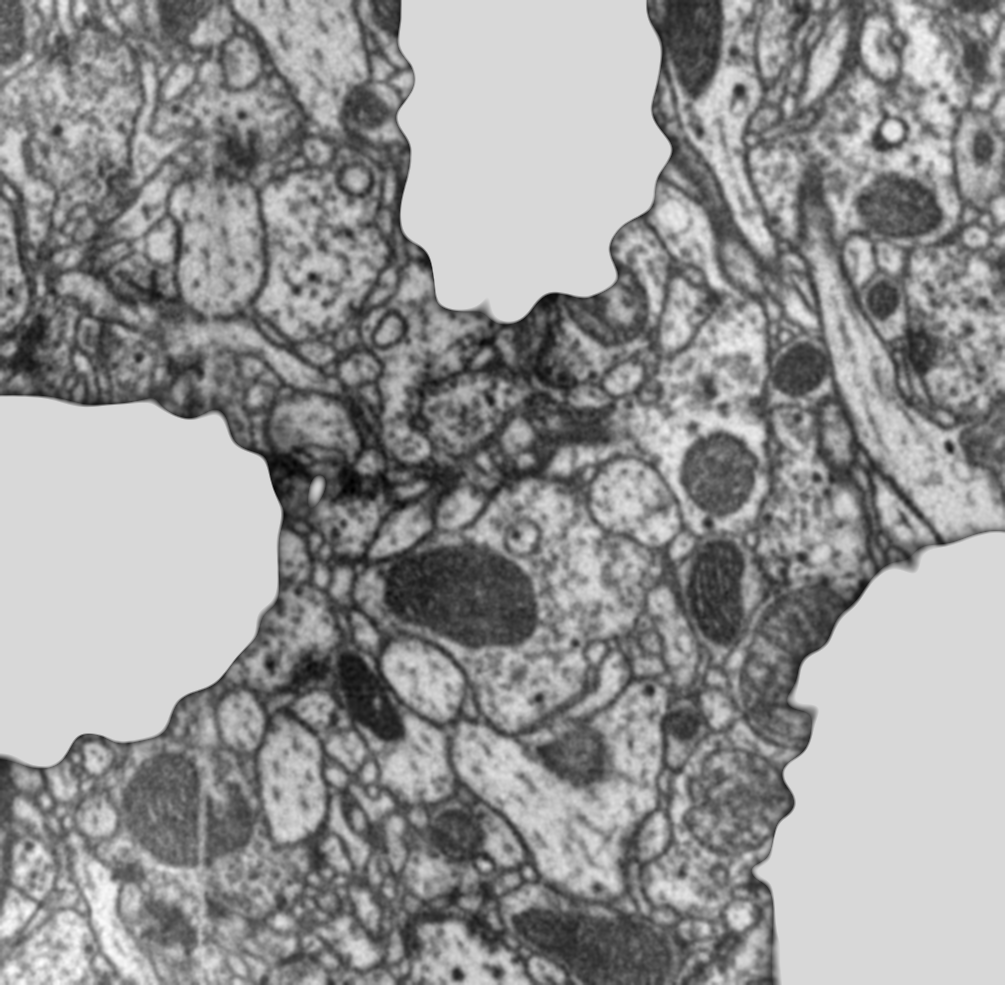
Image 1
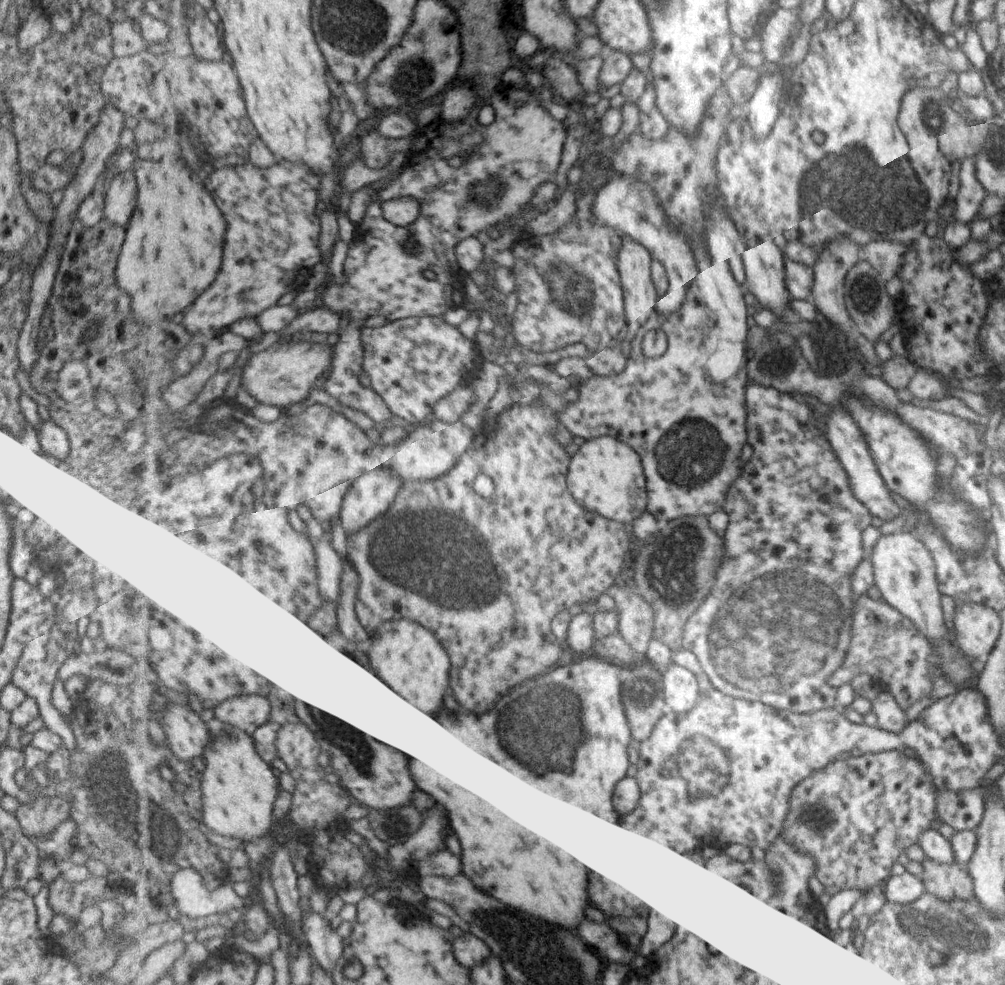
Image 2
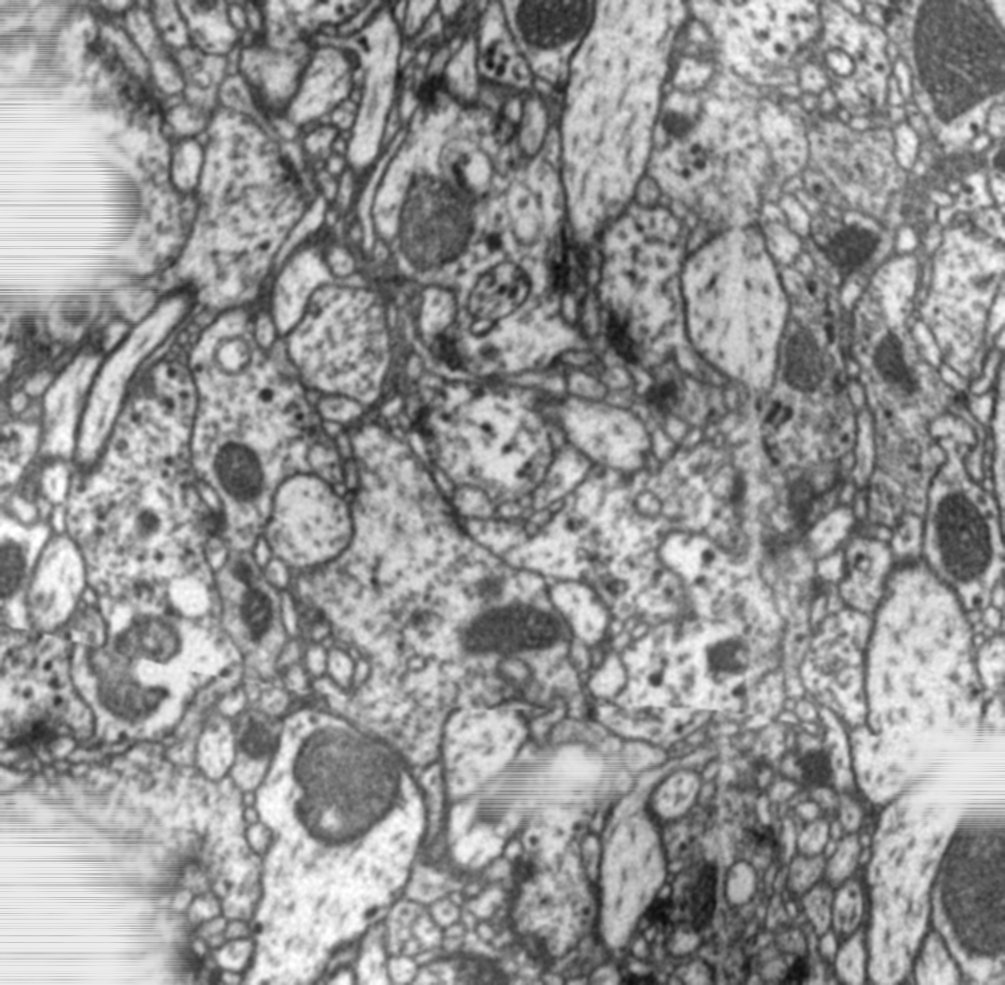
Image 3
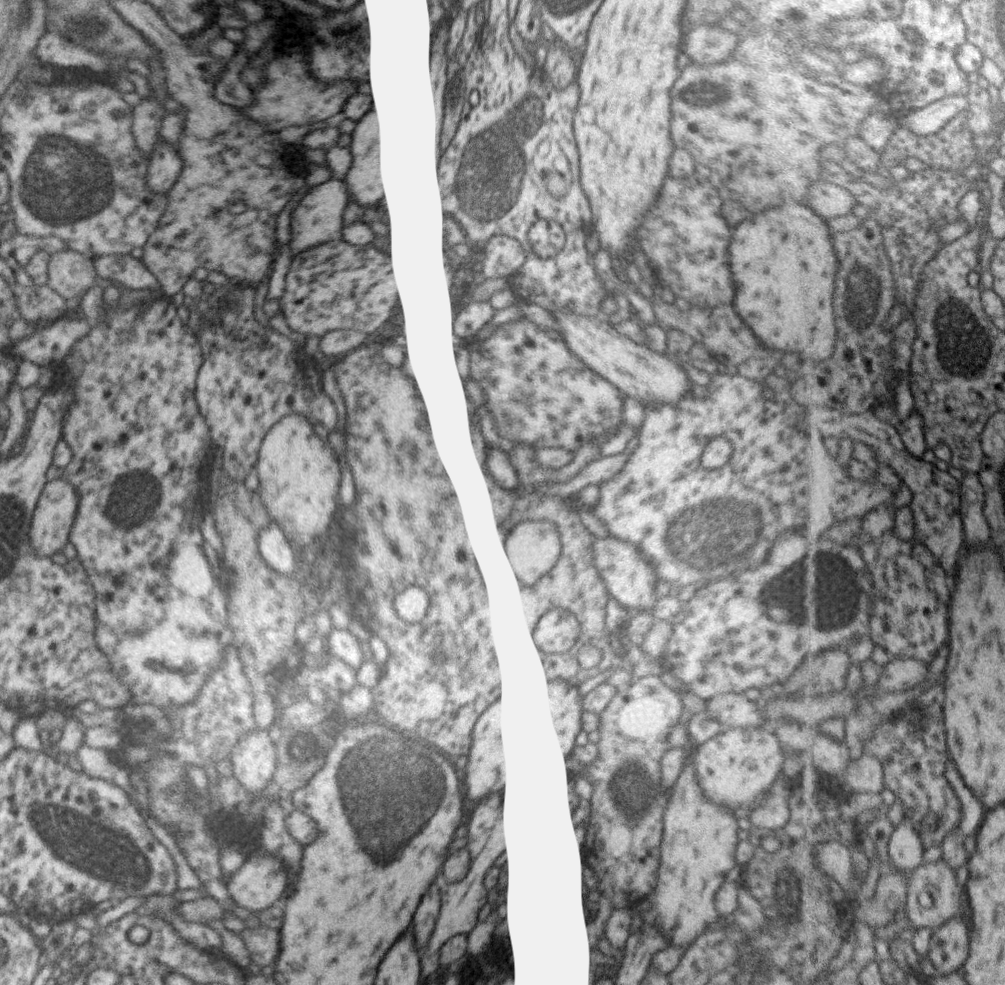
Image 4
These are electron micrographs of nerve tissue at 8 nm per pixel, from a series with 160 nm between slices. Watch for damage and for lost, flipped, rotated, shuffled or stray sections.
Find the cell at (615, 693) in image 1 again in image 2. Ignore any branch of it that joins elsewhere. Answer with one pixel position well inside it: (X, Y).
(582, 631)

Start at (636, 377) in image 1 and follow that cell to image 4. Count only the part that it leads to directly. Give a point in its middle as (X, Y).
(336, 343)

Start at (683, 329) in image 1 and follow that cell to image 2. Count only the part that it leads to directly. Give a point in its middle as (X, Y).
(644, 300)

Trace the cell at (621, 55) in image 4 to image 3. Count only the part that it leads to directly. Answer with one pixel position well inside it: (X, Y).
(611, 89)

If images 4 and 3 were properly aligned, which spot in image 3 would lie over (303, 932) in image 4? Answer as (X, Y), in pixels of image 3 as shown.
(259, 936)

